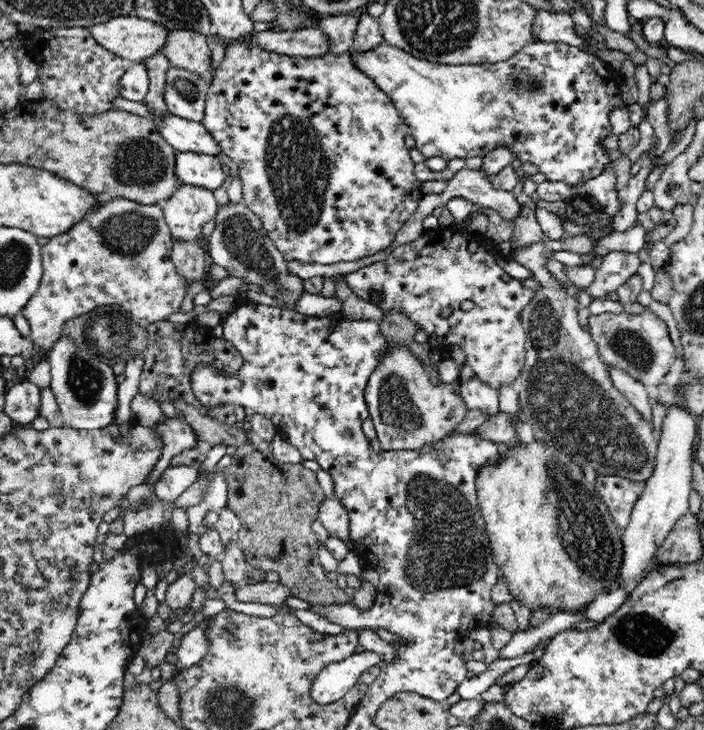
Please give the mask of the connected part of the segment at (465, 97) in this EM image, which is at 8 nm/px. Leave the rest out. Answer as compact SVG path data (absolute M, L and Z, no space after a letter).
M536 41L525 45L520 52L514 54L512 58L506 61L500 61L496 64L439 64L439 62L432 62L428 60L420 60L420 58L413 56L412 53L405 52L403 49L389 46L385 42L379 45L374 50L366 53L358 53L358 51L350 50L353 56L353 62L360 71L364 71L366 75L374 79L374 83L387 92L388 97L395 107L398 109L400 116L404 119L407 126L407 134L412 136L415 140L415 148L420 150L426 158L434 158L439 156L444 160L454 160L454 158L482 158L488 156L490 152L495 151L496 148L507 148L514 158L518 158L521 162L530 162L550 182L565 182L568 186L578 186L580 182L588 182L592 178L598 178L608 166L610 166L610 158L608 152L600 146L600 142L612 134L612 124L610 124L610 112L612 110L620 110L620 108L627 108L626 102L622 99L622 75L619 71L608 70L600 58L594 54L588 54L585 50L577 47L572 47L562 42L552 41Z

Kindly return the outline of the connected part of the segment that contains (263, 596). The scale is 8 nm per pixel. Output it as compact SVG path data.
M269 581L239 585L235 588L234 594L240 602L258 602L271 604L273 607L286 604L286 600L292 596L286 585Z

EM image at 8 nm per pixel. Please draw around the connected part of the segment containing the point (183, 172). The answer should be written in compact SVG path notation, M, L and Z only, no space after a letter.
M176 152L175 175L181 184L218 190L226 182L220 158L197 152Z

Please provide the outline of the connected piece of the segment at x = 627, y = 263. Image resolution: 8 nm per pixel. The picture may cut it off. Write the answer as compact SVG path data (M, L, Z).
M609 252L595 270L594 282L587 293L591 298L607 299L610 292L620 288L640 266L640 258L632 252Z

